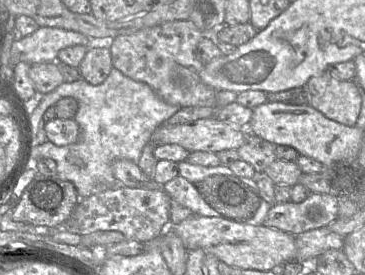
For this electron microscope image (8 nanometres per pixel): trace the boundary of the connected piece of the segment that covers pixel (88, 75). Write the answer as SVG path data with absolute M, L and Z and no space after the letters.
M91 41L78 67L81 77L92 85L99 85L107 79L112 69L112 58L107 43Z

